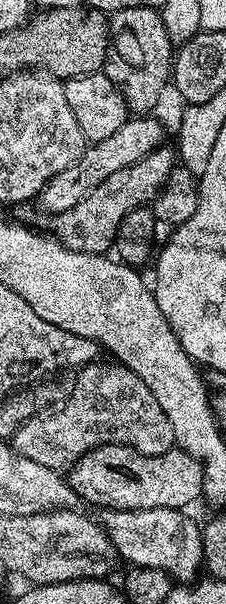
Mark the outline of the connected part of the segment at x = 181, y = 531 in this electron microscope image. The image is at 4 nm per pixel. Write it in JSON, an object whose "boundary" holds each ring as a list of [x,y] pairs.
{"boundary":[[[149,508],[148,510],[102,511],[101,525],[114,544],[115,553],[131,566],[161,568],[179,584],[191,584],[200,577],[203,564],[203,536],[200,523],[190,522],[183,510]]]}

